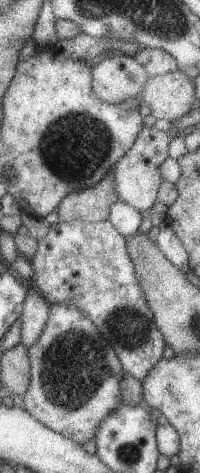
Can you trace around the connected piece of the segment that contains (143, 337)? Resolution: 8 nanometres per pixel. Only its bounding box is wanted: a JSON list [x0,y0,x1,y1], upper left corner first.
[31,221,165,381]

